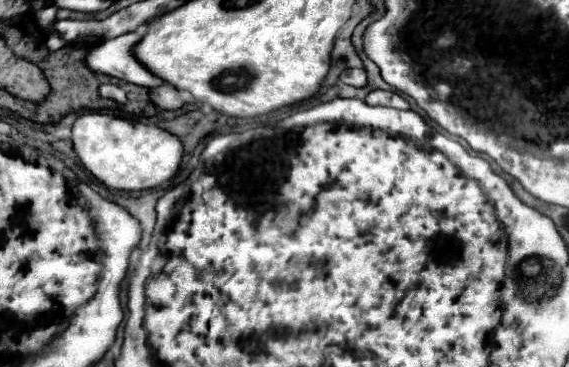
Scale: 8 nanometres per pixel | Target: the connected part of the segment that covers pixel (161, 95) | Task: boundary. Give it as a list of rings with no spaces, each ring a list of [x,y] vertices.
[[[169,83],[151,89],[151,101],[157,105],[157,109],[179,109],[179,107],[183,107],[181,93]]]

